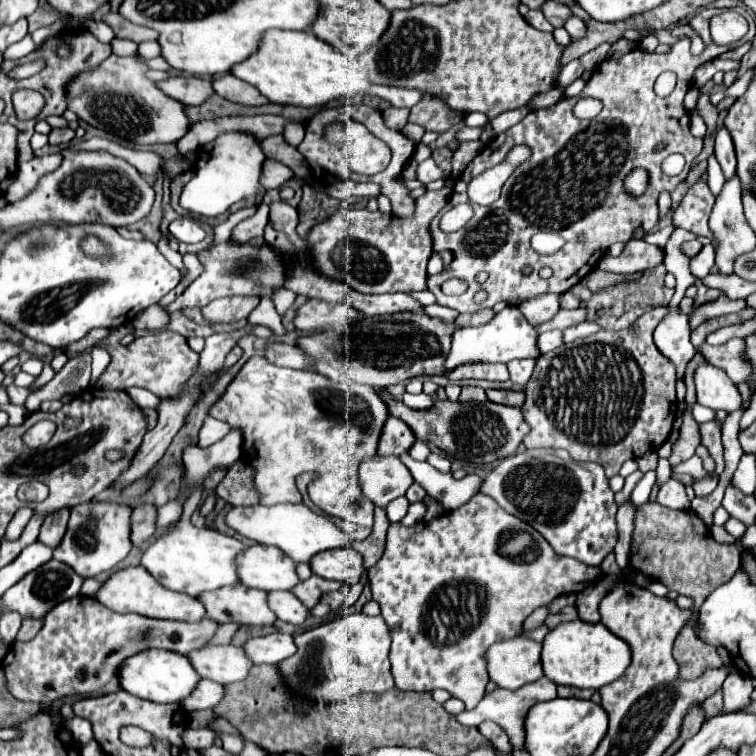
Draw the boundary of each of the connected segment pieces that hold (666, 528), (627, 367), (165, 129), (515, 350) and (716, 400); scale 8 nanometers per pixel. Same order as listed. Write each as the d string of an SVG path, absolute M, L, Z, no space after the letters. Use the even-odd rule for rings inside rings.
M645 503L635 509L635 535L629 559L631 567L663 581L671 591L693 597L695 605L705 601L713 589L729 581L741 567L741 555L737 547L717 543L707 525L691 509L671 511L659 503Z
M657 307L643 317L633 329L621 331L601 331L597 335L567 343L555 351L549 351L537 359L533 377L529 379L525 393L523 417L529 423L531 431L525 437L525 447L553 447L565 449L575 461L595 461L605 469L607 479L619 475L621 465L627 459L641 457L649 451L657 451L671 433L675 421L675 365L657 349L651 341L653 329L667 313L665 307ZM631 407L637 407L633 429L631 429Z
M107 57L91 75L81 75L69 87L69 109L85 123L115 133L139 145L177 143L189 129L185 105L167 97L155 81L147 77L149 67L137 57Z
M505 307L501 313L493 317L491 323L483 327L457 327L453 333L453 347L445 363L445 371L469 363L469 361L493 361L493 363L507 363L513 359L531 357L537 359L541 355L537 345L537 331L535 327L523 317L517 307Z
M701 365L695 371L695 387L699 405L711 407L715 411L723 409L727 413L741 407L743 399L737 385L729 379L729 375L713 365Z

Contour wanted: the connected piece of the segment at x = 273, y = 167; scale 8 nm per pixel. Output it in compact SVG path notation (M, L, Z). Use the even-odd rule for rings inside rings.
M265 161L261 171L261 185L265 189L279 189L293 177L293 171L287 165L281 165L279 161Z

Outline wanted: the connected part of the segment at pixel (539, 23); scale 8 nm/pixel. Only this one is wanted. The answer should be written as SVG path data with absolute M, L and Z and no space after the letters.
M529 11L525 15L525 21L529 21L529 25L541 29L541 31L553 31L553 25L549 25L549 21L543 17L541 11Z

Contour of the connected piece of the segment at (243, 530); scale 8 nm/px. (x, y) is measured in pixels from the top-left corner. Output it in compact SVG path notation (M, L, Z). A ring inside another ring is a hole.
M279 503L273 507L265 505L251 505L251 507L233 507L227 517L227 525L233 527L237 533L265 545L279 547L289 557L293 557L297 563L309 563L311 557L315 557L321 551L339 549L351 545L347 535L339 525L335 525L329 517L313 513L307 505L291 505L291 503Z

